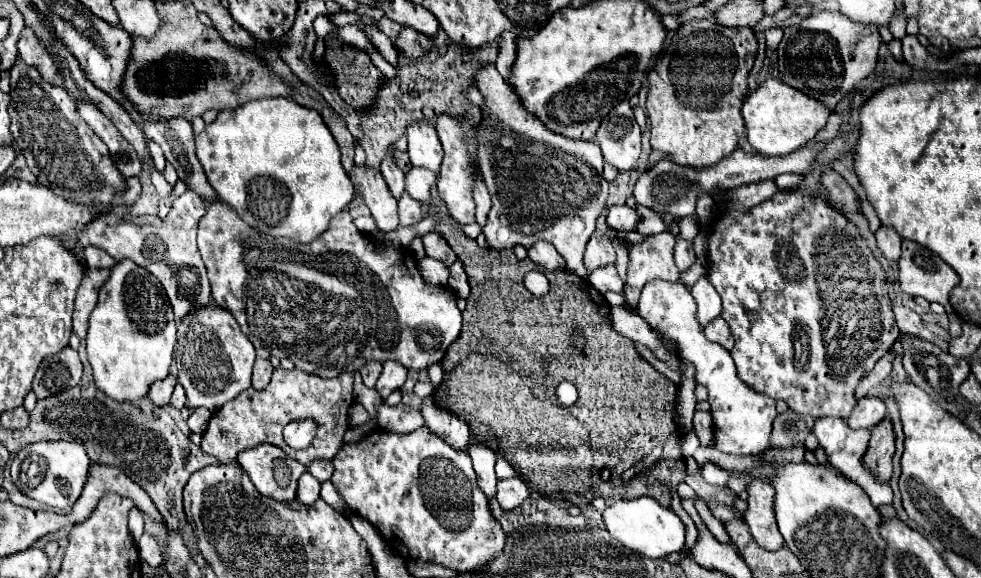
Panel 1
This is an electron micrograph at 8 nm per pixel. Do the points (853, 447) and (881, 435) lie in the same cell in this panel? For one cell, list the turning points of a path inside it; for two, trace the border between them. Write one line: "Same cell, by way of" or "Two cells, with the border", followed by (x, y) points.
Two cells, with the border (871, 431), (868, 449), (865, 451), (862, 464), (863, 467), (866, 467), (875, 475), (877, 481), (888, 483)

